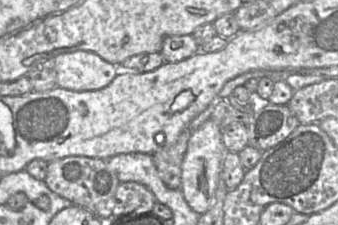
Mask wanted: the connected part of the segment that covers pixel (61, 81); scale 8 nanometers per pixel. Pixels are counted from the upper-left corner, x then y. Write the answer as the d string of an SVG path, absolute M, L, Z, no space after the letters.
M91 51L62 53L54 58L56 86L72 91L93 91L108 86L119 68Z

